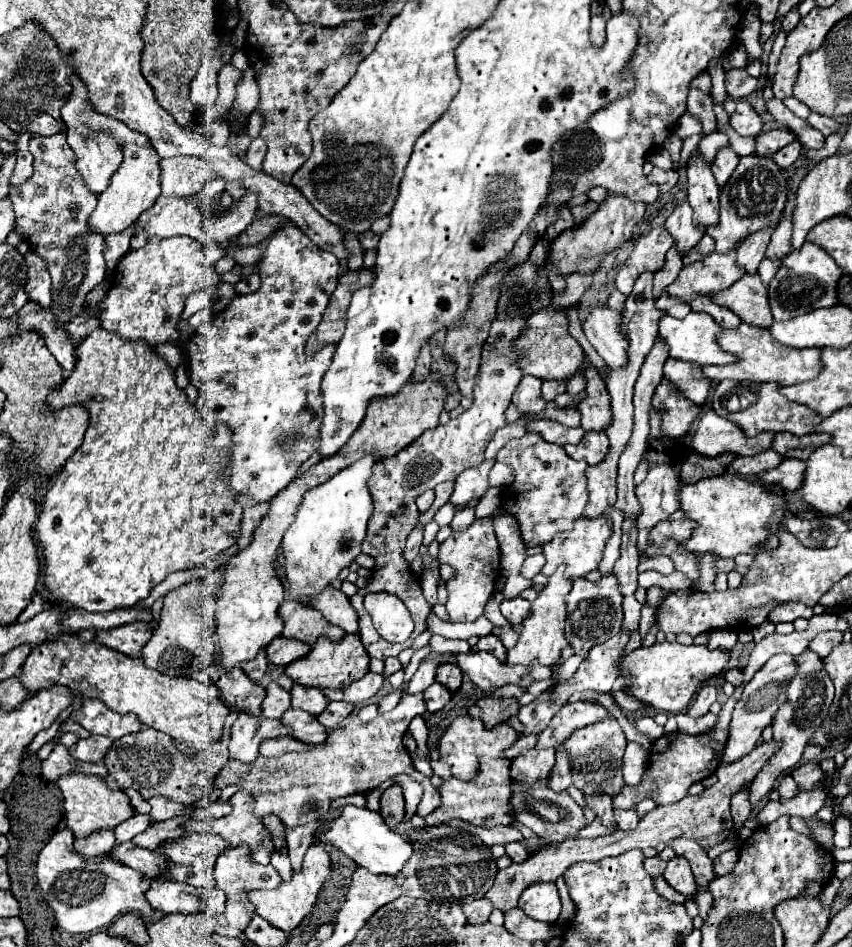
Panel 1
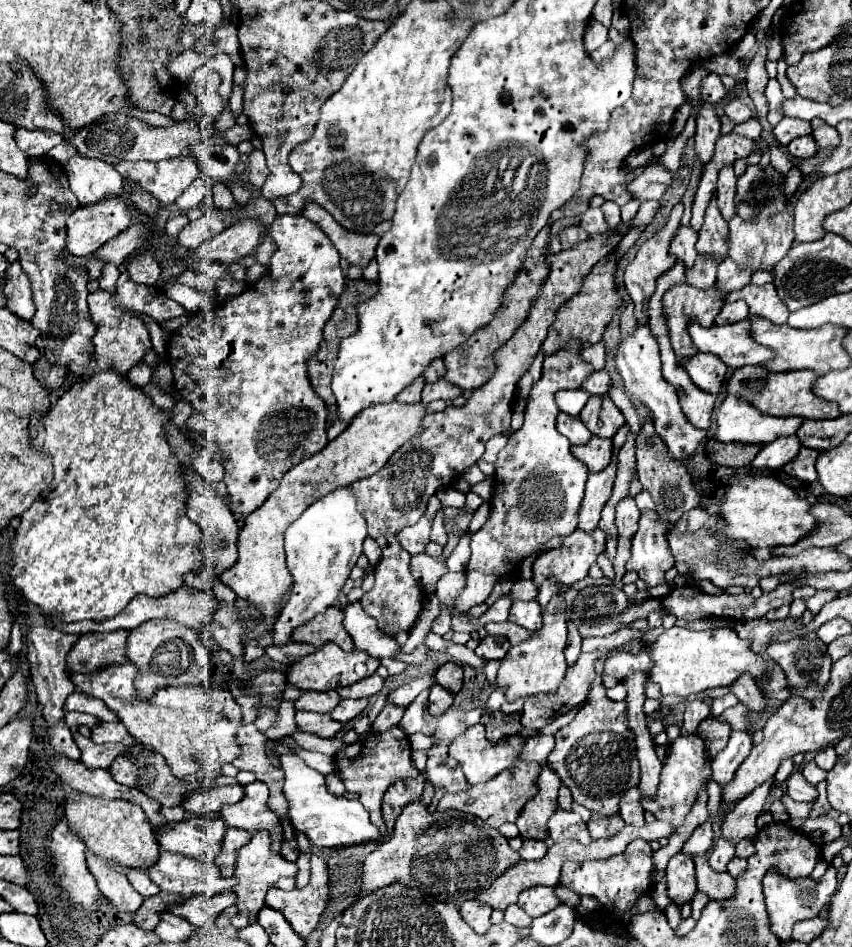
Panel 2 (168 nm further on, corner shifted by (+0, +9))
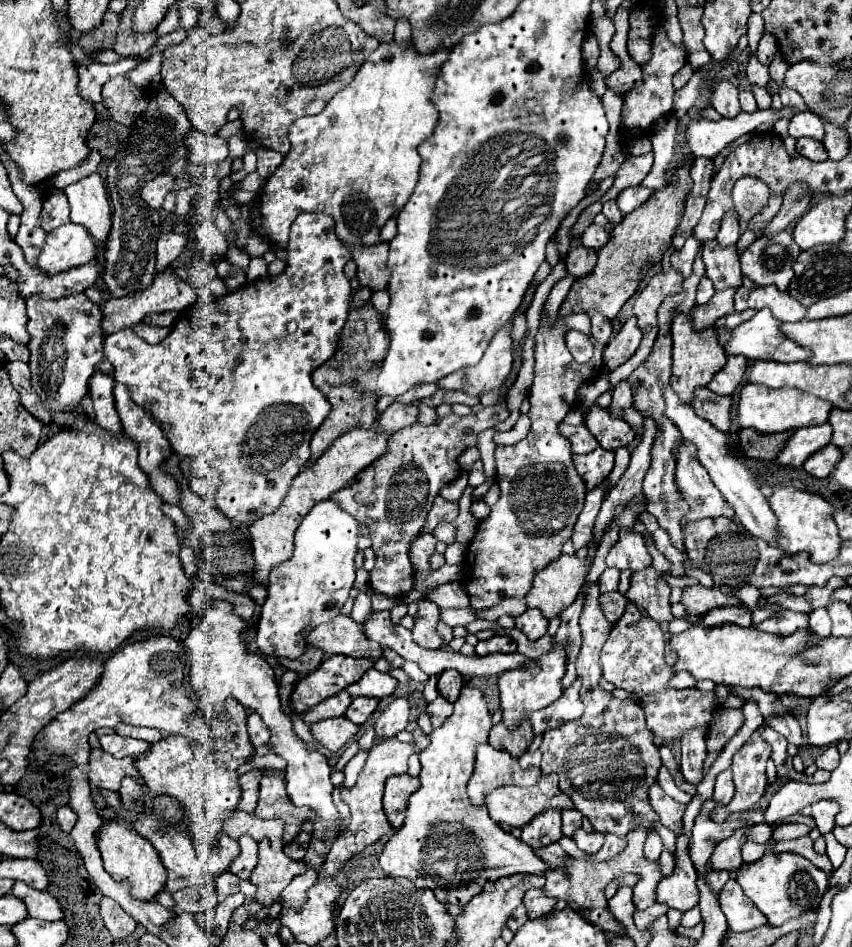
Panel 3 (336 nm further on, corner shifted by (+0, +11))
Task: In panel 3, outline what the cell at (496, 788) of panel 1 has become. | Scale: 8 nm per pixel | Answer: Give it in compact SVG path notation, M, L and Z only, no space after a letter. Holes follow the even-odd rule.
M549 774L541 776L541 782L533 788L503 786L503 790L493 790L493 794L487 798L487 808L495 822L521 828L549 808L565 810L575 806L567 794L559 790L557 774Z

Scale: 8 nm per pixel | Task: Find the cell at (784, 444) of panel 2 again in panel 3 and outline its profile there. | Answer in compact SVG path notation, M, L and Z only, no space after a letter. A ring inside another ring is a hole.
M829 422L819 426L807 426L801 430L795 430L795 434L789 438L785 448L779 454L779 462L785 466L799 468L809 458L809 454L821 450L831 442L833 428Z

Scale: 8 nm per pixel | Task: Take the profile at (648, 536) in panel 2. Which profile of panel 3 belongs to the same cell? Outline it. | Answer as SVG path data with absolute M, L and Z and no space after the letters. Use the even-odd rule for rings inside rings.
M655 568L633 572L631 588L627 590L627 598L637 604L637 608L647 614L657 624L671 622L671 602L669 602L671 588L661 578L661 574Z

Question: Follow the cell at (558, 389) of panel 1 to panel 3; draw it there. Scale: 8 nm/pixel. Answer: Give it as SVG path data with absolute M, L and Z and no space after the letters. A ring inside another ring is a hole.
M579 312L579 314L567 314L555 322L549 322L547 318L543 318L537 332L537 346L535 346L535 382L529 392L531 430L527 438L523 438L521 442L513 446L495 448L495 468L497 468L495 480L501 486L501 496L491 508L489 516L479 522L477 534L469 544L469 552L461 568L461 582L475 610L491 608L499 604L503 598L525 598L525 594L529 592L533 584L535 574L561 556L561 546L571 538L573 526L583 510L583 500L587 490L573 466L569 440L559 434L557 426L577 406L579 386L585 384L587 380L593 380L599 374L599 368L603 370L603 346L595 342L595 356L585 364L579 364L573 360L571 352L565 346L565 334L569 330L591 334L591 316L585 312Z

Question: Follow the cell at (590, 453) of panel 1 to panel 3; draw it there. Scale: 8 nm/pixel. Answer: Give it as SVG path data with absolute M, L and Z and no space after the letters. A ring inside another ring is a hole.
M597 448L589 454L581 454L581 456L573 456L575 460L575 468L579 472L579 476L583 478L587 490L593 490L593 486L599 486L613 470L613 452Z

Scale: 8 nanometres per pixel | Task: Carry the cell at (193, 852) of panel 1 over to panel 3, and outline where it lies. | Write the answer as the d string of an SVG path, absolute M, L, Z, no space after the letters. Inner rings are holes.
M243 836L239 840L239 846L241 846L241 854L233 860L233 866L231 866L231 872L235 876L239 876L241 880L249 880L253 868L257 866L257 842L249 836Z

